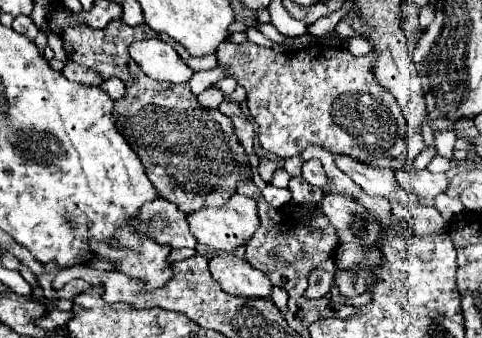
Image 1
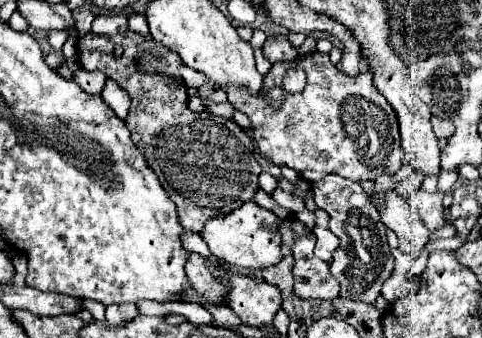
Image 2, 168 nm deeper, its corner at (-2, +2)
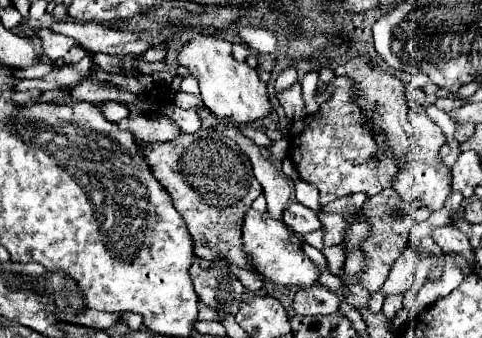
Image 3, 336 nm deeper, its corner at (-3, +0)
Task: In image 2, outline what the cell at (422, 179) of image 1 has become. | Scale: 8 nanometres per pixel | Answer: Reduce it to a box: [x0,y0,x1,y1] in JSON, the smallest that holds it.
[409,189,447,233]

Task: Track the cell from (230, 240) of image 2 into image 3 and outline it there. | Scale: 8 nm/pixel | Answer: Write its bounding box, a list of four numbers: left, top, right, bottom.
[242,209,318,287]

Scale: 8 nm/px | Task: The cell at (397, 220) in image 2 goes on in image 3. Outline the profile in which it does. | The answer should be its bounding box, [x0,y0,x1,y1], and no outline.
[382,247,420,297]

